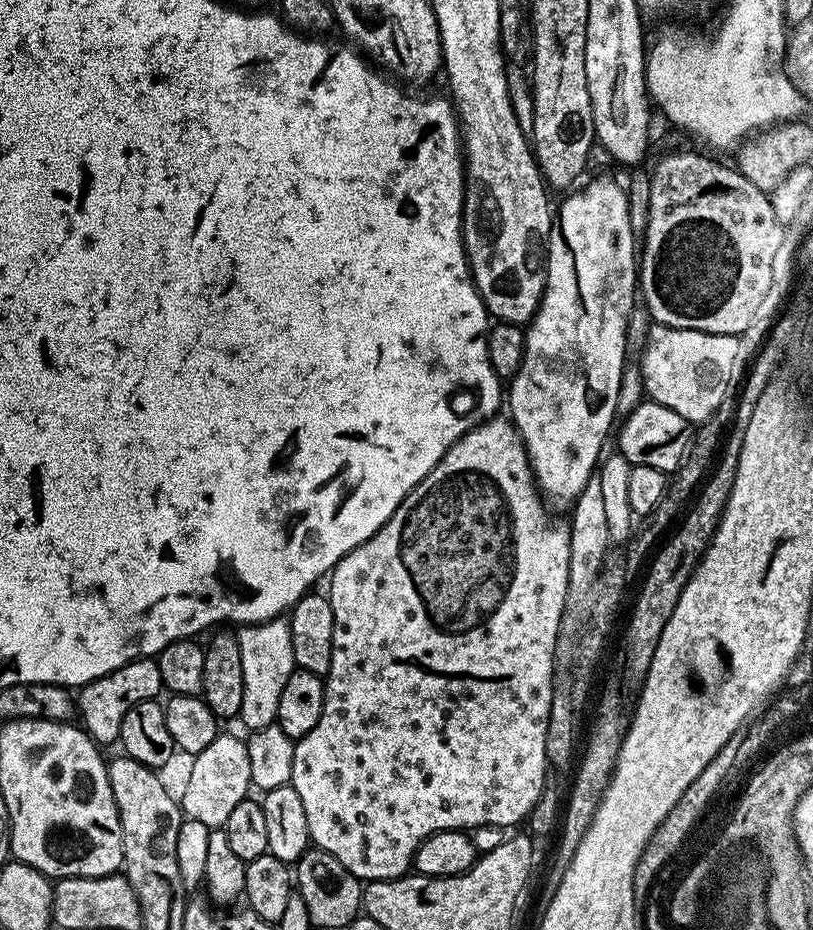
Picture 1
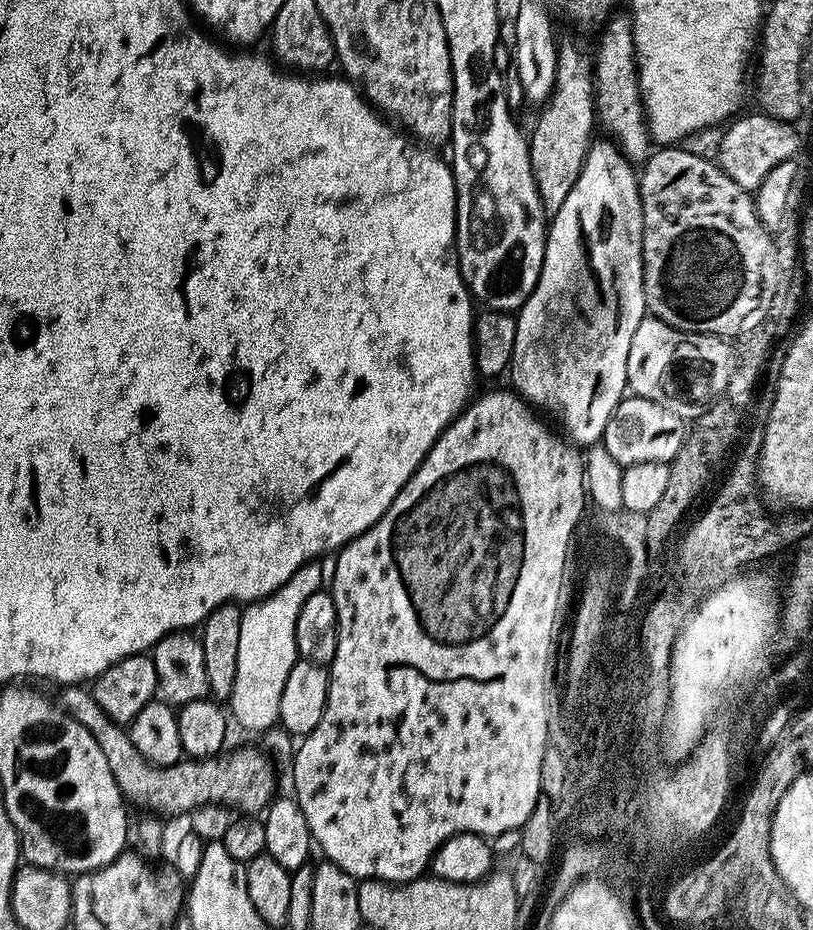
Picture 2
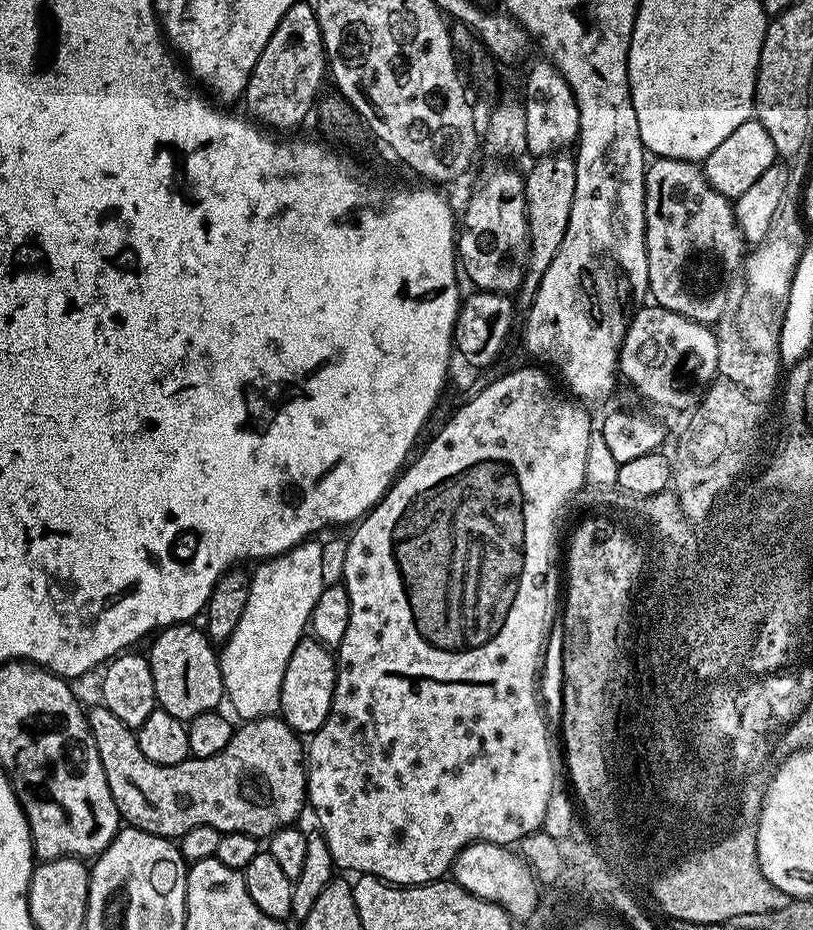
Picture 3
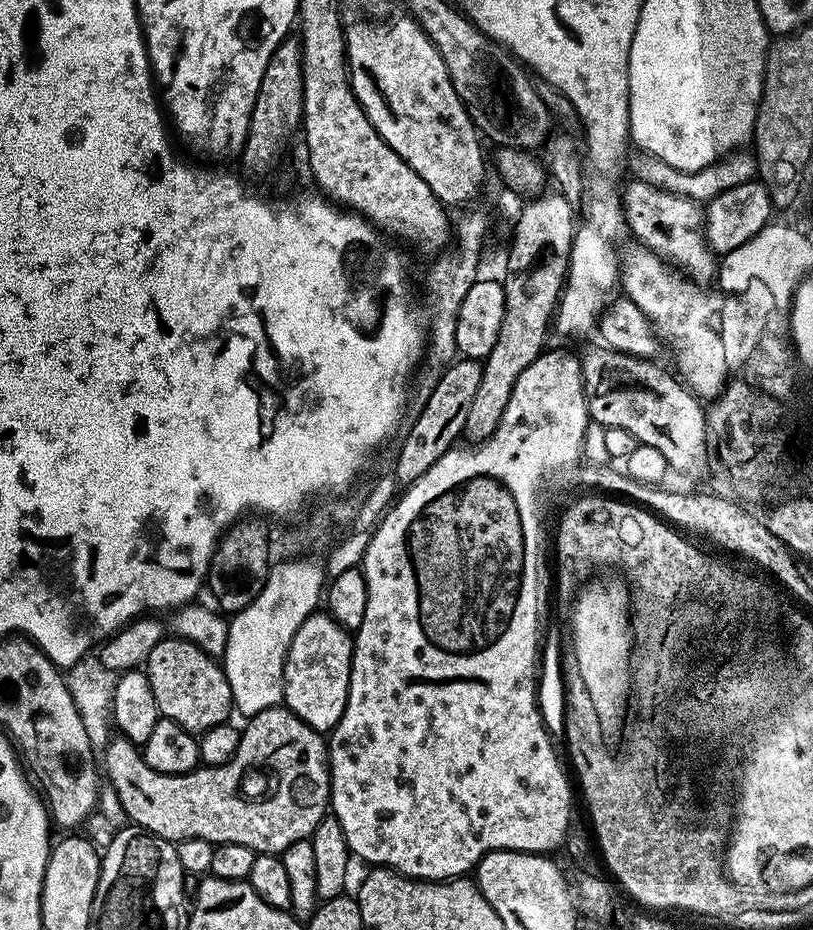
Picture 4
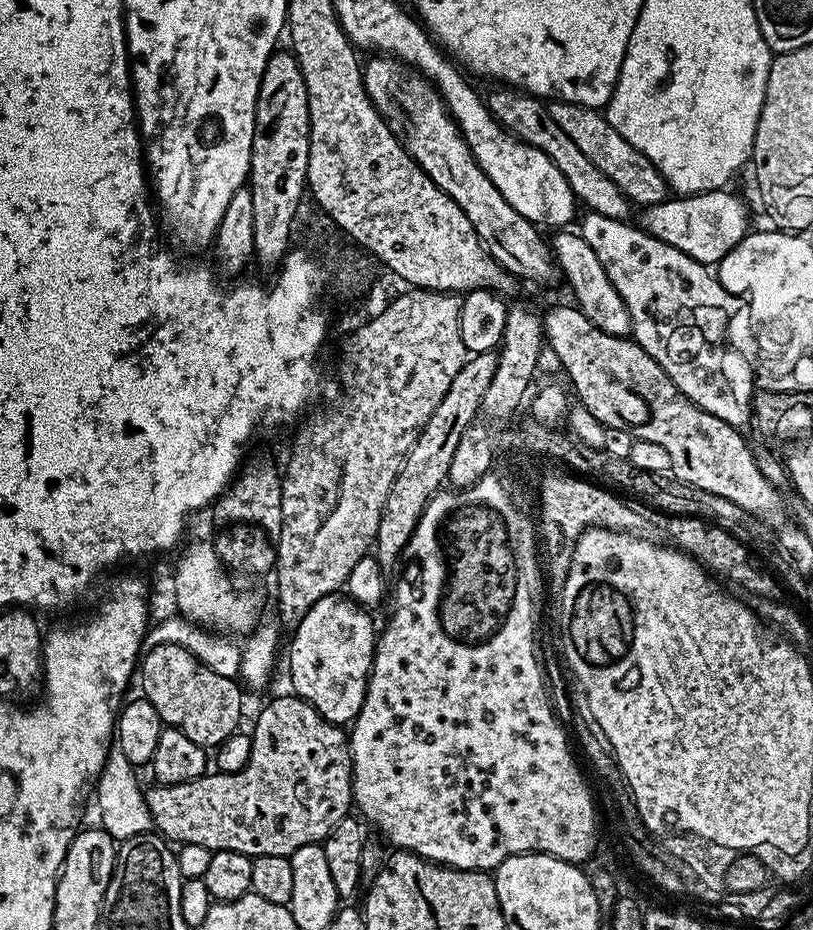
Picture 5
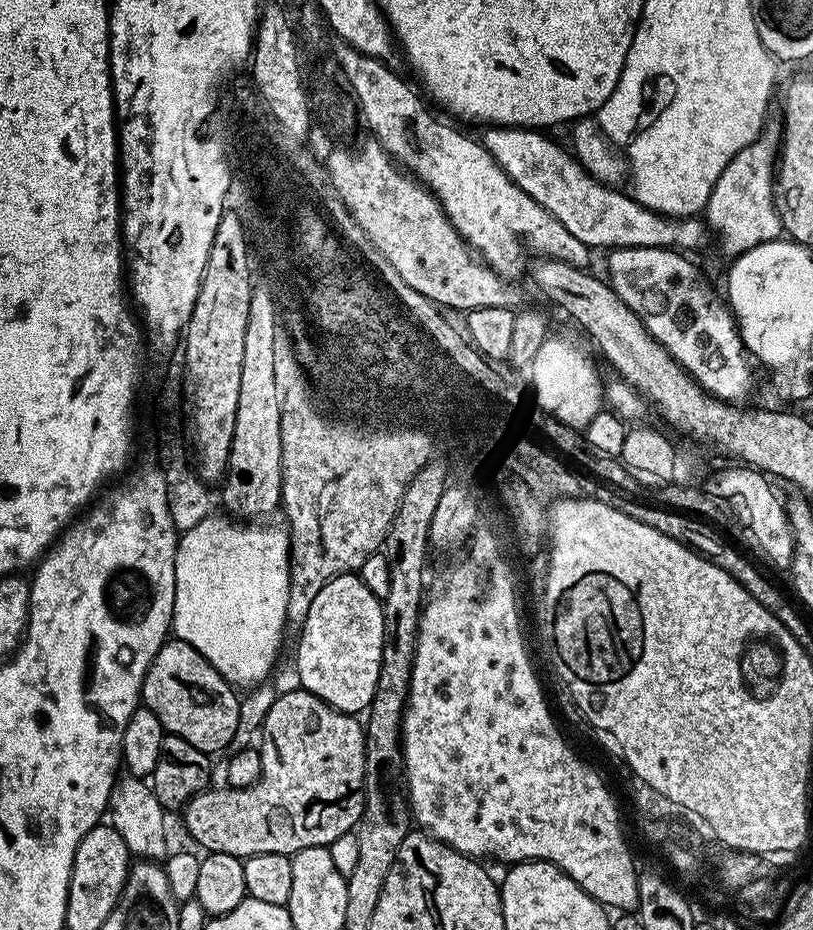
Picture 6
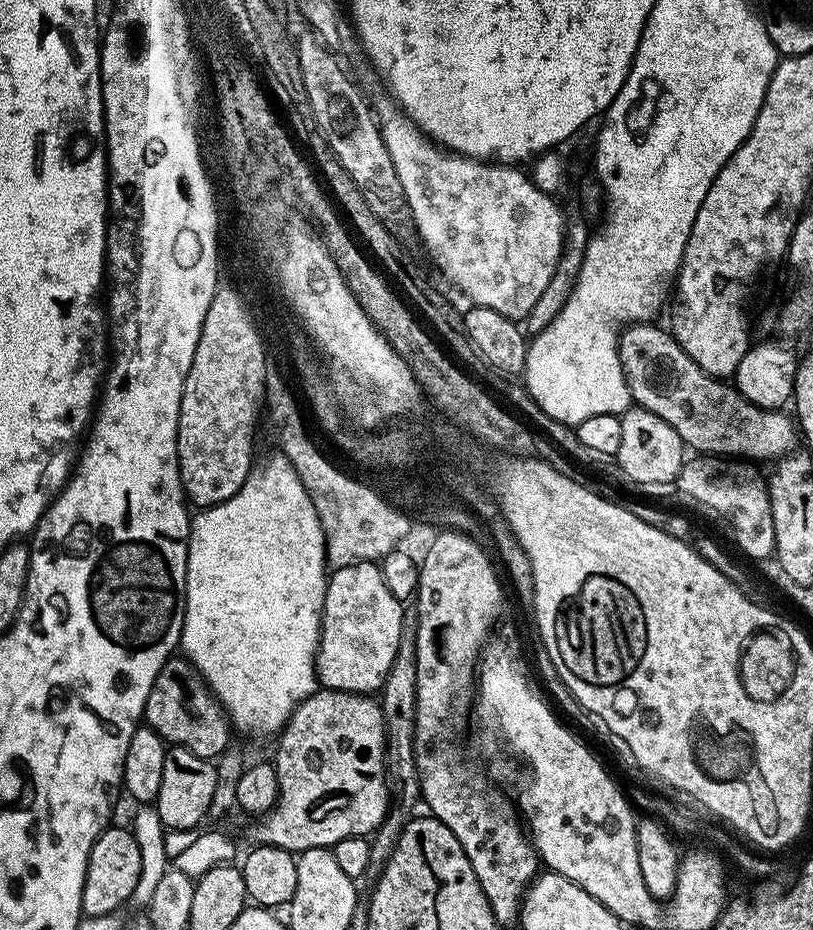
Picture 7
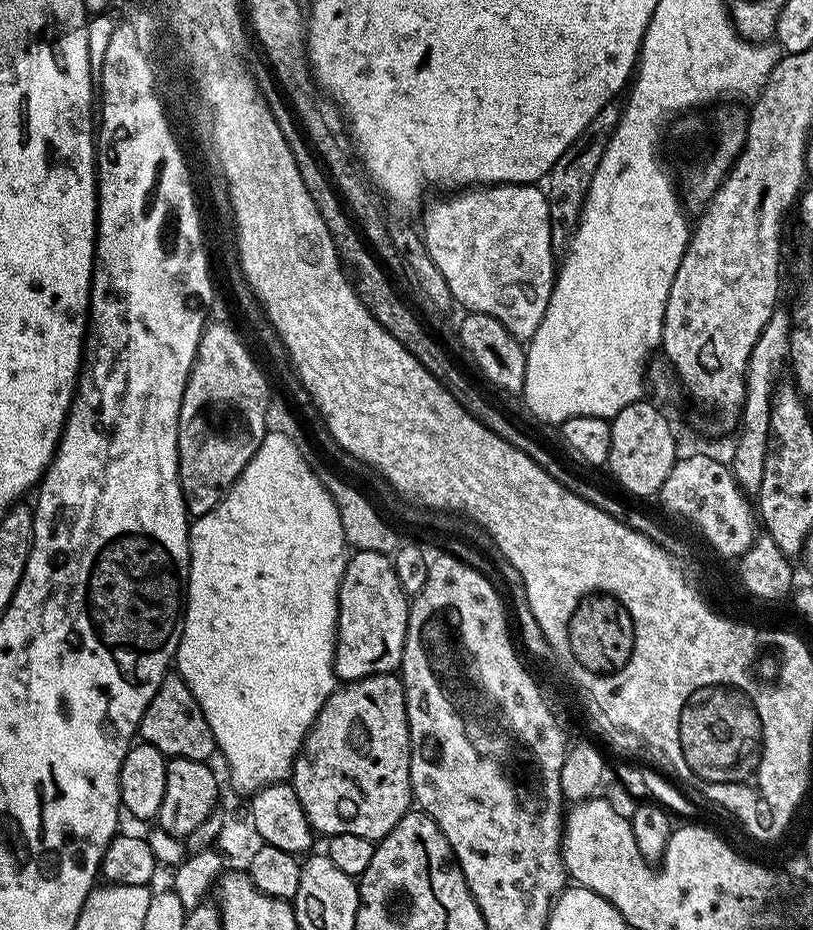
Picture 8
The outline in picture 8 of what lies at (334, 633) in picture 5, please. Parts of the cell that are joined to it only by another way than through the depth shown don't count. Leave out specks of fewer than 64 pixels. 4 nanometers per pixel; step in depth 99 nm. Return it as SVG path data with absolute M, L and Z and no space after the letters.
M356 550L347 557L336 619L336 675L341 681L361 680L383 672L395 673L399 669L409 607L410 597L400 585L396 565L389 553Z

